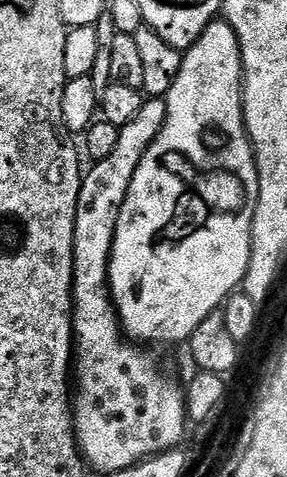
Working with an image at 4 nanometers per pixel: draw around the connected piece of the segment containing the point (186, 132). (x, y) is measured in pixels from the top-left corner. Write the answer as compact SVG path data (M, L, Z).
M223 20L211 22L206 32L198 36L196 43L189 50L183 51L183 56L178 80L174 80L174 88L170 88L166 99L166 124L162 124L162 132L158 132L154 144L146 148L146 156L142 156L142 164L138 164L134 180L130 180L122 212L118 216L112 255L108 261L108 289L112 291L116 314L120 317L120 325L125 335L137 344L161 342L164 346L172 346L175 342L187 343L194 328L198 328L198 324L202 324L206 316L221 309L228 301L228 297L243 283L250 264L252 221L258 204L260 181L256 171L256 156L252 152L252 143L248 141L248 129L244 126L244 69L236 33L229 22Z

